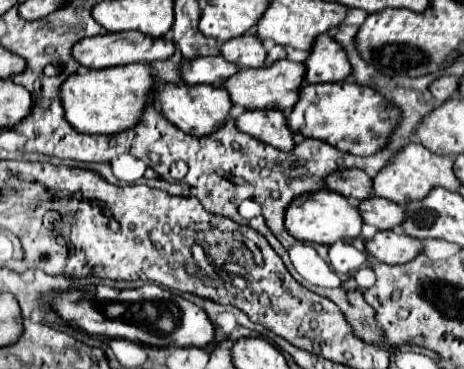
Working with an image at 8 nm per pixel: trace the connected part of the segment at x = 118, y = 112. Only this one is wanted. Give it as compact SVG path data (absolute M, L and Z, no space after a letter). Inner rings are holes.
M143 63L109 69L85 69L85 73L71 75L61 87L61 101L67 121L79 133L89 135L117 135L121 131L133 129L143 117L153 83L155 77L151 65Z

